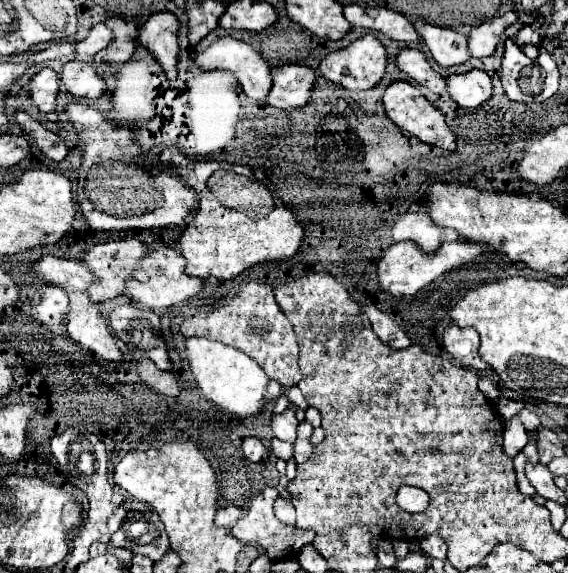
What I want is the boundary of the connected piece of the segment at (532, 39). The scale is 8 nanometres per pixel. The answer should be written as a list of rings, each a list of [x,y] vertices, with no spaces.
[[[538,19],[536,23],[532,23],[532,25],[526,25],[526,27],[522,27],[520,31],[518,31],[518,35],[516,35],[516,45],[522,49],[522,51],[526,51],[526,55],[528,57],[538,57],[540,55],[540,29],[542,27],[542,19]]]

